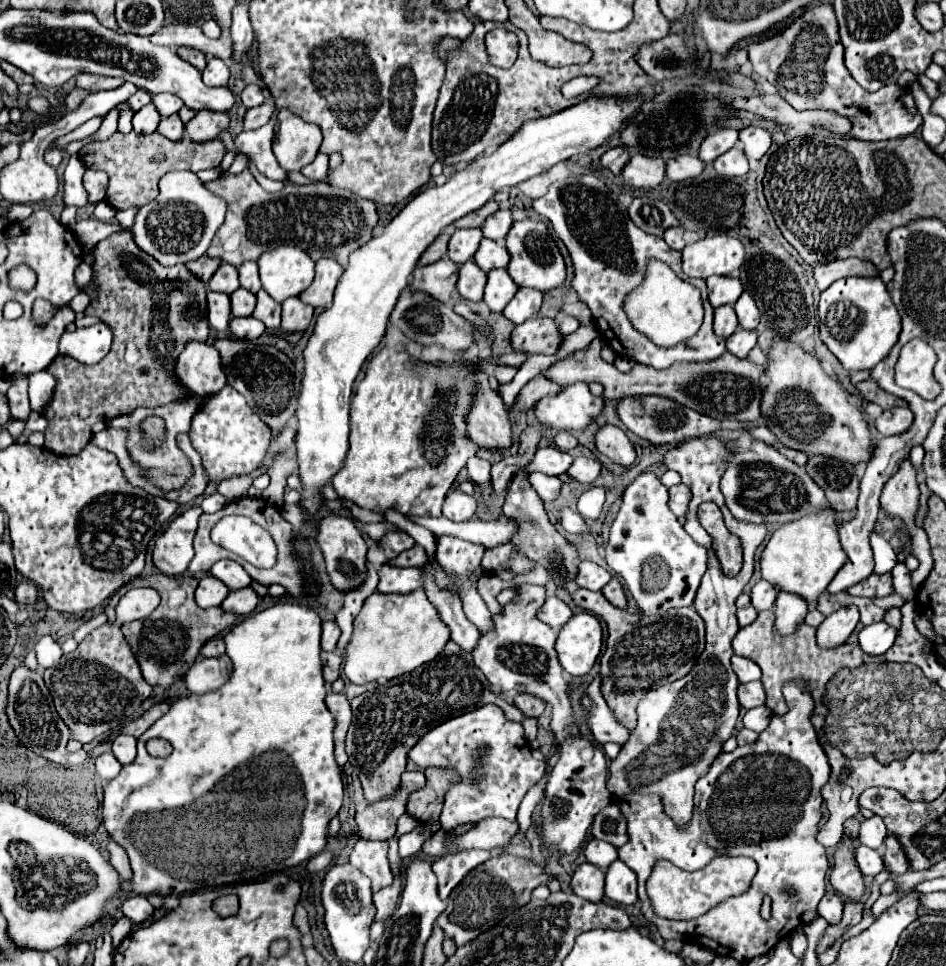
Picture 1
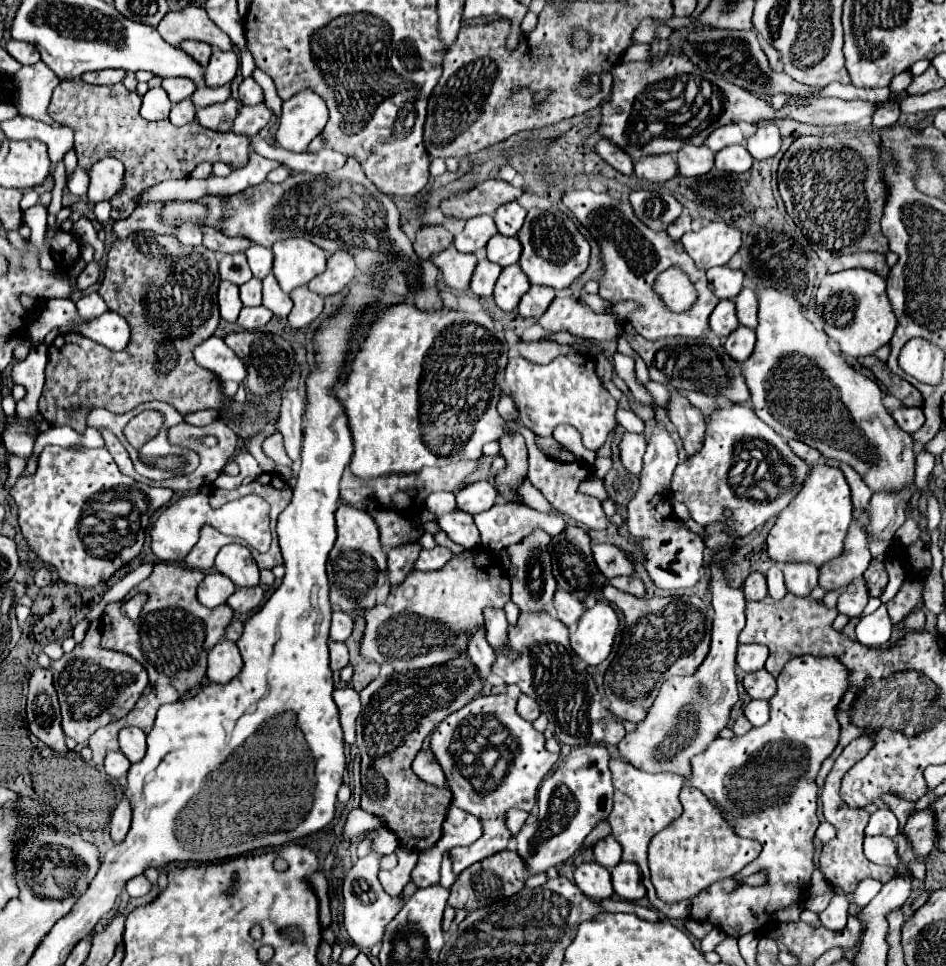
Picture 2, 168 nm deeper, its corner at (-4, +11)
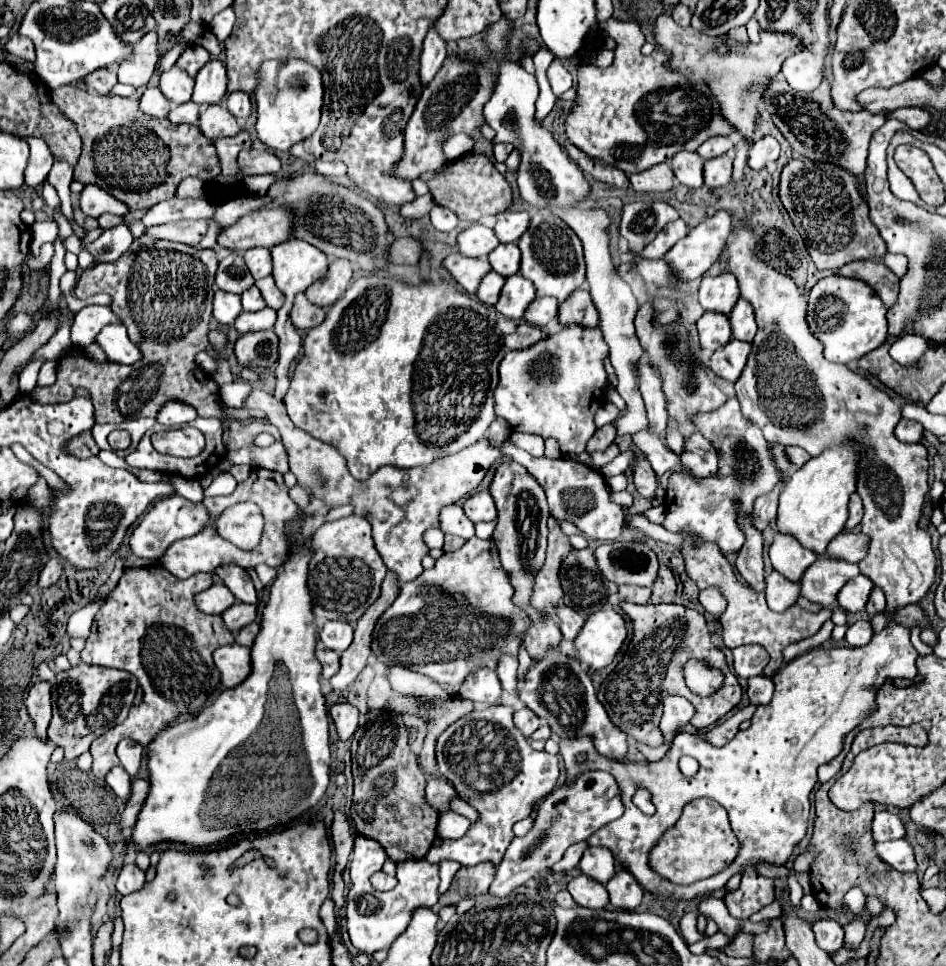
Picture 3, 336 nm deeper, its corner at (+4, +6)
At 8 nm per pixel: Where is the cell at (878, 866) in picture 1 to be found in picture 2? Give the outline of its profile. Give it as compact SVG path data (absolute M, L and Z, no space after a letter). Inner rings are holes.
M866 837L864 839L864 855L868 861L872 861L876 865L890 865L890 867L900 865L896 847L890 837Z

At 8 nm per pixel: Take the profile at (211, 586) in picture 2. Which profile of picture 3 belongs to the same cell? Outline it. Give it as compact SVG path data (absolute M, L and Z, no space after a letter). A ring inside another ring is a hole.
M214 584L210 590L198 594L196 604L204 614L222 614L236 602L234 594L224 584Z

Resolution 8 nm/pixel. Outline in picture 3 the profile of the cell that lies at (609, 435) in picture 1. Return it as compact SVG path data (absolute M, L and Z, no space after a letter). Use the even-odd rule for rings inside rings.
M640 458L634 466L634 484L636 484L636 490L644 496L644 498L652 498L656 488L658 488L658 476L656 472L652 470L650 462L646 458Z

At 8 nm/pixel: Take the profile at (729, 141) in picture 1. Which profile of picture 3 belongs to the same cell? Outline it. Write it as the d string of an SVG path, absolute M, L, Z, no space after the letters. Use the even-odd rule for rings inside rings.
M714 136L714 138L708 138L704 144L700 144L700 148L696 152L704 160L710 160L710 158L716 158L716 156L726 154L732 146L734 146L732 138L728 138L728 136Z

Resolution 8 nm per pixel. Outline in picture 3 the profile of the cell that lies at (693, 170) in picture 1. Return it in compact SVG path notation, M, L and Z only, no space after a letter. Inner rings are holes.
M678 152L672 158L672 170L678 182L682 182L688 188L700 188L704 184L702 166L704 160L696 152Z

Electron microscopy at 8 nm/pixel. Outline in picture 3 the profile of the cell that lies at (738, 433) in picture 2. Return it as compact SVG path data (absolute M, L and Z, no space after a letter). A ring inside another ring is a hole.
M736 398L728 400L722 410L714 410L714 414L698 418L698 426L702 426L702 434L720 454L720 474L696 482L686 472L674 472L668 480L664 498L668 512L662 526L670 532L686 532L698 542L716 542L724 554L730 554L740 550L744 544L742 530L736 524L734 500L740 500L742 510L750 512L754 498L758 498L758 494L766 494L766 490L778 482L778 474L774 474L774 462L770 462L770 454L766 454L768 442L762 438L758 426L742 418Z

